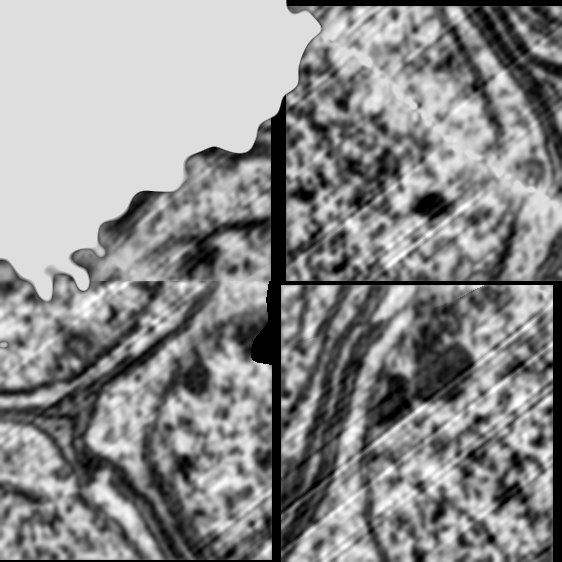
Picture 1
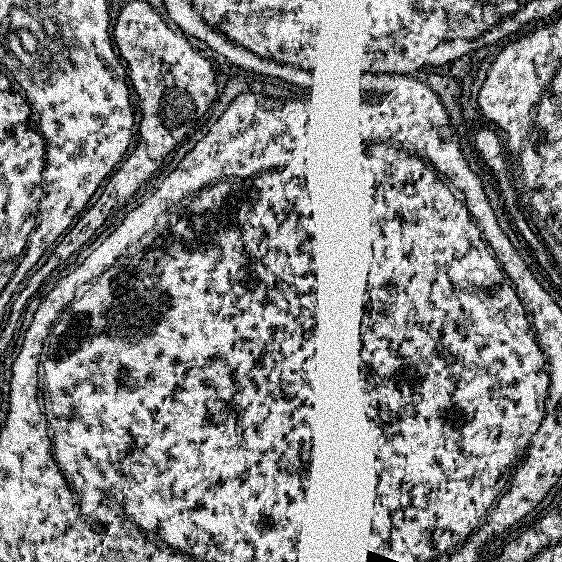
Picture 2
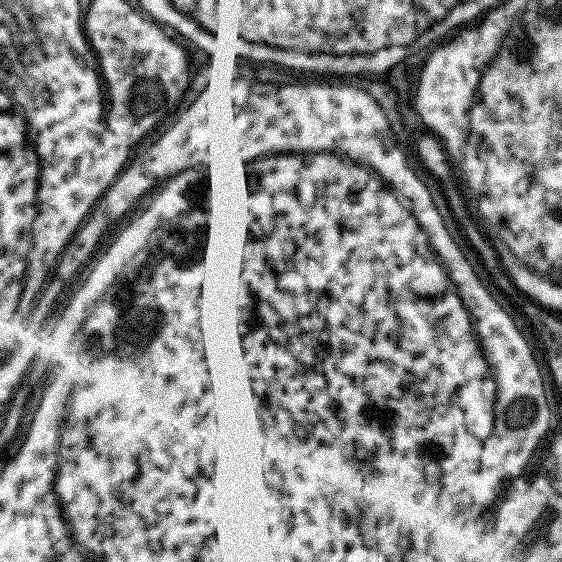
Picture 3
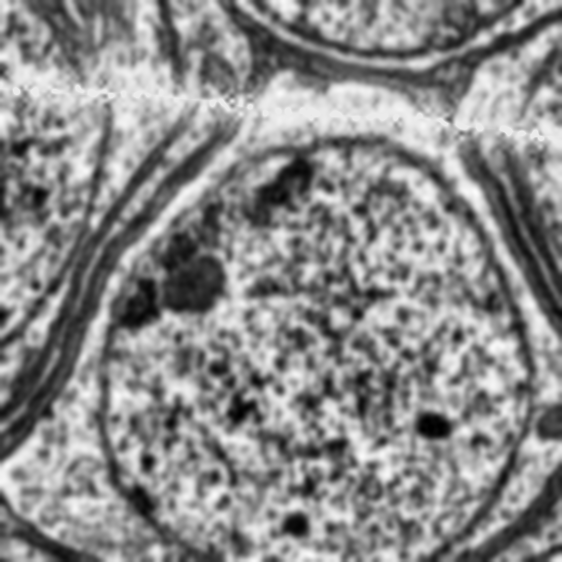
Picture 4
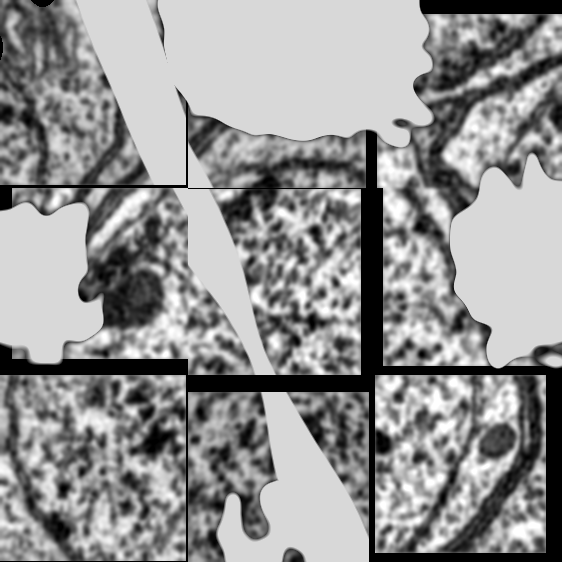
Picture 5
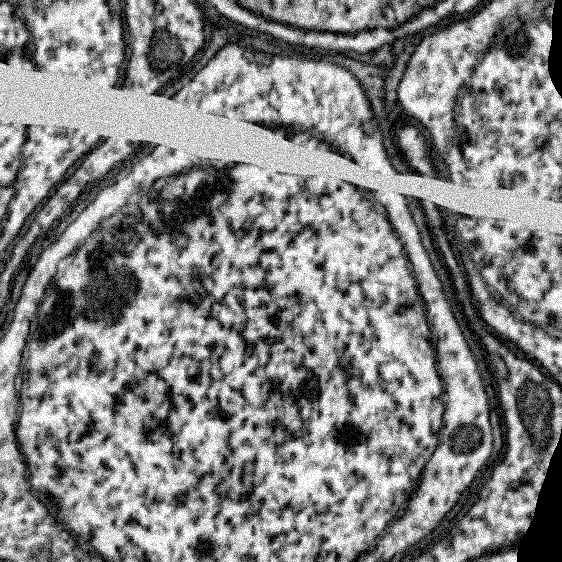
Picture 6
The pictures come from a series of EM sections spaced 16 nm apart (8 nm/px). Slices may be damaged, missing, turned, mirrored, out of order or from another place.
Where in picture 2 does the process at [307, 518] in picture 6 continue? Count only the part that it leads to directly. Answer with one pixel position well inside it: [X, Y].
[294, 376]

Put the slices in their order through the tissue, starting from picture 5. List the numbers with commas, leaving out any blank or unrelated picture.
5, 4, 1, 6, 2, 3

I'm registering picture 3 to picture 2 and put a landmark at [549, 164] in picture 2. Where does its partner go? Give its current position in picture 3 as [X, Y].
[491, 170]

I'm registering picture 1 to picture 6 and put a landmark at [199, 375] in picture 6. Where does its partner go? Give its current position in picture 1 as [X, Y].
[543, 438]

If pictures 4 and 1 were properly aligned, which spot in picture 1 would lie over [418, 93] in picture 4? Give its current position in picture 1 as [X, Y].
[48, 424]

